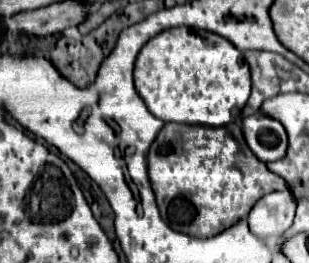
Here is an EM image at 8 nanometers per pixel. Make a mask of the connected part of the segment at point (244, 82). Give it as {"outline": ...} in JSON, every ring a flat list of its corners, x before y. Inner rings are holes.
{"outline":[[180,26,146,42,136,58,134,84,148,110,164,122,226,126,240,118,248,102,251,72,242,52,226,38]]}

